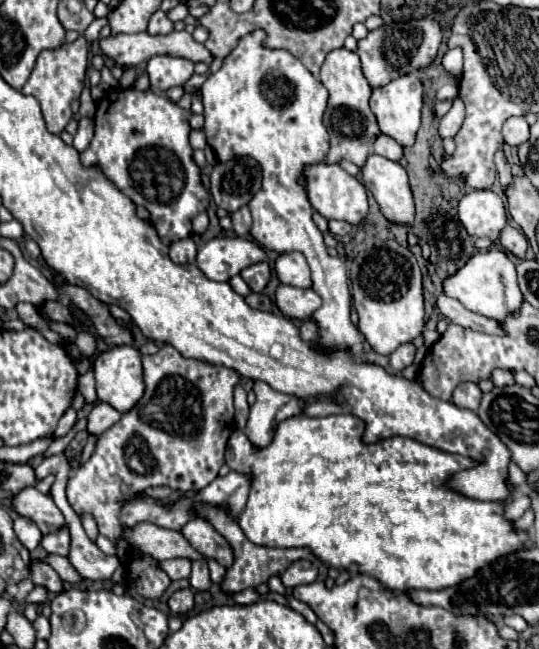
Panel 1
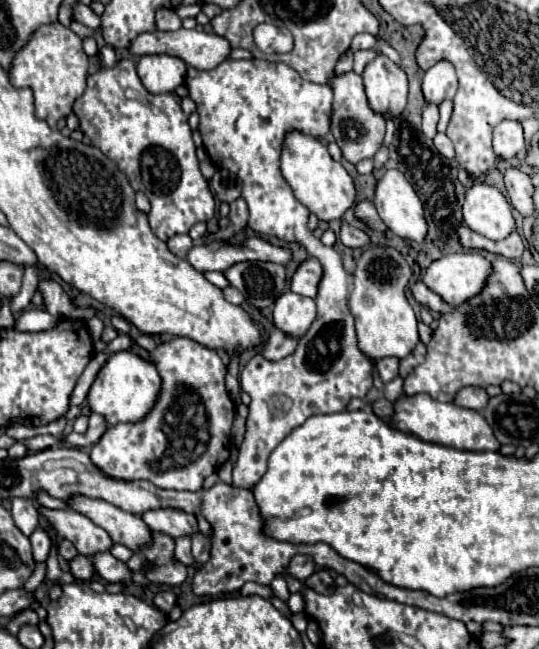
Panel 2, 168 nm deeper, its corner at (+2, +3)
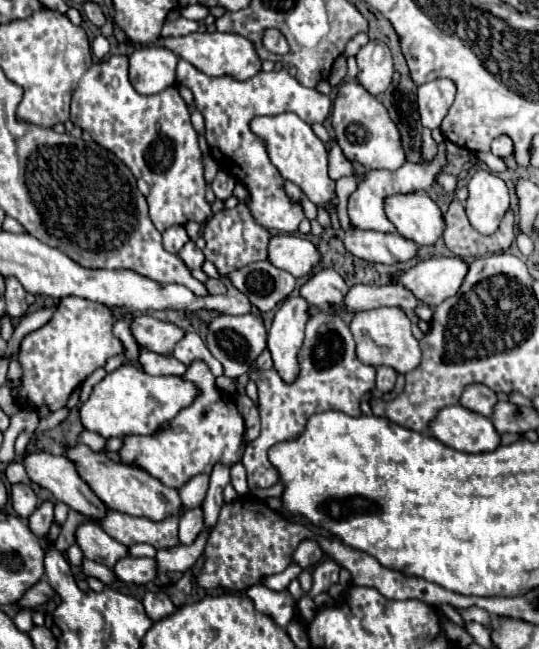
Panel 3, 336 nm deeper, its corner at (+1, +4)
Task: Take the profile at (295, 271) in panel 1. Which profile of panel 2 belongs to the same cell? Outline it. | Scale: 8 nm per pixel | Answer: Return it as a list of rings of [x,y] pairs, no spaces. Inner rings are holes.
[[[306,258],[290,278],[290,290],[308,298],[314,298],[318,292],[318,282],[322,278],[322,268],[316,258]]]

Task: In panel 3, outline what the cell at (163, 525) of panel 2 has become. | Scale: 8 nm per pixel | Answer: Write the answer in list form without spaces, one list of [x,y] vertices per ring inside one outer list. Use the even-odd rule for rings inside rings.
[[[85,443],[67,445],[65,455],[69,457],[69,461],[73,461],[73,465],[77,465],[77,473],[81,473],[81,479],[89,485],[89,489],[93,489],[93,493],[107,507],[117,509],[127,515],[147,517],[151,521],[161,521],[171,513],[181,513],[181,499],[179,499],[177,491],[163,485],[159,479],[151,477],[147,471],[131,467],[131,465],[115,463],[105,453],[91,451]]]

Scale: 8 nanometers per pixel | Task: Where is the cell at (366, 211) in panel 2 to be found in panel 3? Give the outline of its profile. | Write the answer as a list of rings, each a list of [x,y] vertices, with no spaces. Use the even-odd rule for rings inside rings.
[[[443,141],[437,147],[437,155],[429,163],[421,163],[421,165],[417,165],[417,163],[405,163],[397,171],[367,171],[365,179],[349,195],[347,213],[349,213],[351,225],[355,229],[371,229],[371,231],[381,231],[381,233],[395,233],[397,231],[395,225],[387,219],[387,215],[383,211],[385,197],[389,197],[393,193],[417,193],[417,191],[425,191],[429,185],[433,185],[437,173],[445,165],[447,165],[447,151],[445,151],[445,141]]]

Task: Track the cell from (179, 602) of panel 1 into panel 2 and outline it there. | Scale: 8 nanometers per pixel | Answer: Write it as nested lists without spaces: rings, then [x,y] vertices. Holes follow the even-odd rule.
[[[160,590],[156,596],[154,596],[154,604],[156,608],[164,610],[164,612],[170,612],[176,604],[176,594],[172,590]]]

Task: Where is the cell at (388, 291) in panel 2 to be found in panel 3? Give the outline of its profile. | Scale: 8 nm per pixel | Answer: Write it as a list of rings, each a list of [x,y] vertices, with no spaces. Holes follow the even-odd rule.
[[[381,307],[365,313],[353,315],[353,321],[349,325],[353,339],[355,339],[355,351],[357,359],[371,367],[389,365],[397,373],[409,373],[421,363],[421,351],[419,343],[411,333],[411,321],[399,307]]]

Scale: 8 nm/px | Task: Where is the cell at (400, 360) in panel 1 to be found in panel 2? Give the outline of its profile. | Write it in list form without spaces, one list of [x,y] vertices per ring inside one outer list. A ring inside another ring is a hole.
[[[392,356],[378,360],[376,366],[378,366],[378,372],[380,372],[380,378],[384,382],[390,382],[392,378],[396,378],[398,376],[398,364],[400,364],[400,360],[392,358]]]

